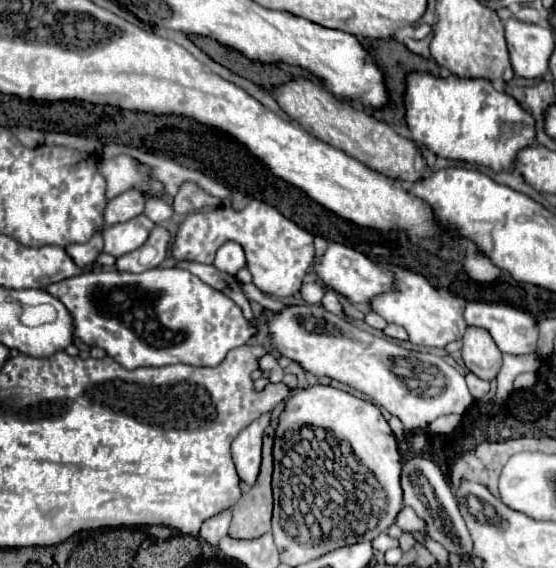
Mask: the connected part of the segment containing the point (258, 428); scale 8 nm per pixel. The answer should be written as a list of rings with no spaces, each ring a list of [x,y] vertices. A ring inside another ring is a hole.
[[[263,413],[257,421],[247,425],[231,445],[231,455],[235,461],[237,473],[247,487],[251,487],[259,477],[263,433],[269,423],[271,423],[271,413]]]

